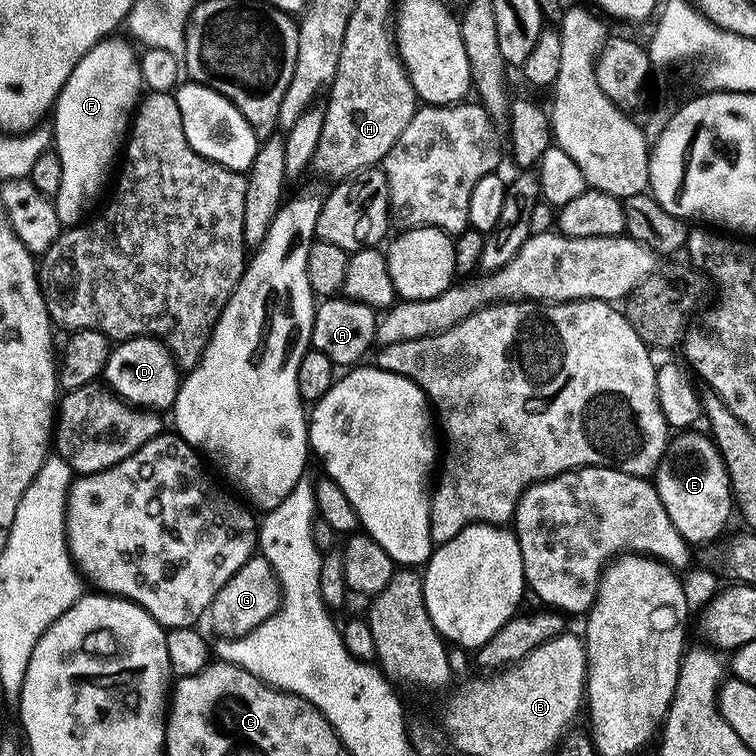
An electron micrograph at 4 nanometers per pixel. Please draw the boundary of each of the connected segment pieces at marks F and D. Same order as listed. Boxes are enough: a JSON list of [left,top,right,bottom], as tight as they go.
[[50,38,142,226],[103,336,182,410]]

